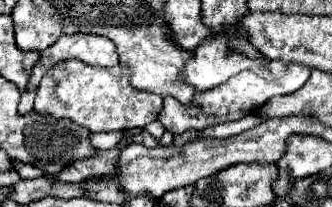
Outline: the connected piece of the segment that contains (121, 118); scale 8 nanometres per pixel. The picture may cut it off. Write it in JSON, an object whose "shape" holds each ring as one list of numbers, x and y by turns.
{"shape":[[67,61,55,65,45,73,37,87,35,113,53,115,57,119,71,119,91,133,125,131,131,127,145,127,161,113,161,99,151,99,151,93,137,91,129,85,127,67,89,67,83,61]]}

